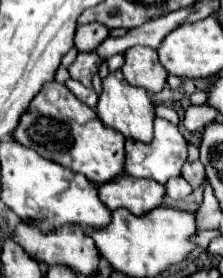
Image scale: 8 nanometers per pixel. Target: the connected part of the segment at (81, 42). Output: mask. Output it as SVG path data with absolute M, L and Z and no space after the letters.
M99 22L83 24L83 26L77 26L75 46L79 52L93 52L107 36L109 36L109 30L103 24Z

